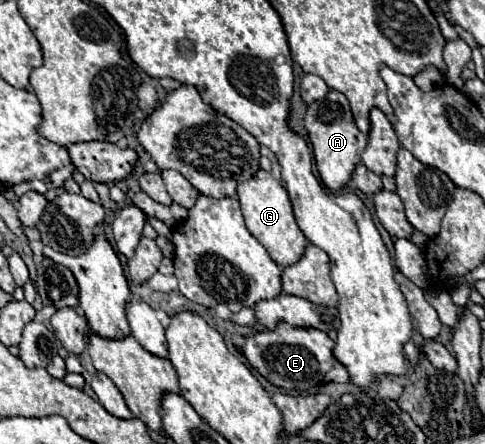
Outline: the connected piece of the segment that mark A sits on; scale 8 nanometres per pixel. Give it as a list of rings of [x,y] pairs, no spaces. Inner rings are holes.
[[[329,91],[323,101],[311,103],[307,107],[307,115],[305,115],[305,129],[309,131],[309,139],[313,143],[315,165],[319,167],[321,181],[331,191],[339,191],[351,179],[351,173],[353,173],[355,165],[359,163],[359,153],[367,145],[367,135],[363,135],[357,129],[347,97],[339,91]]]

